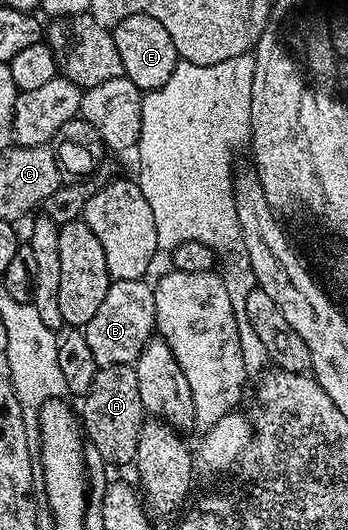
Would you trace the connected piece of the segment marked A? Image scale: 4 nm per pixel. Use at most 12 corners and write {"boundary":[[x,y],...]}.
{"boundary":[[130,364],[97,367],[78,416],[108,464],[131,465],[146,413]]}

